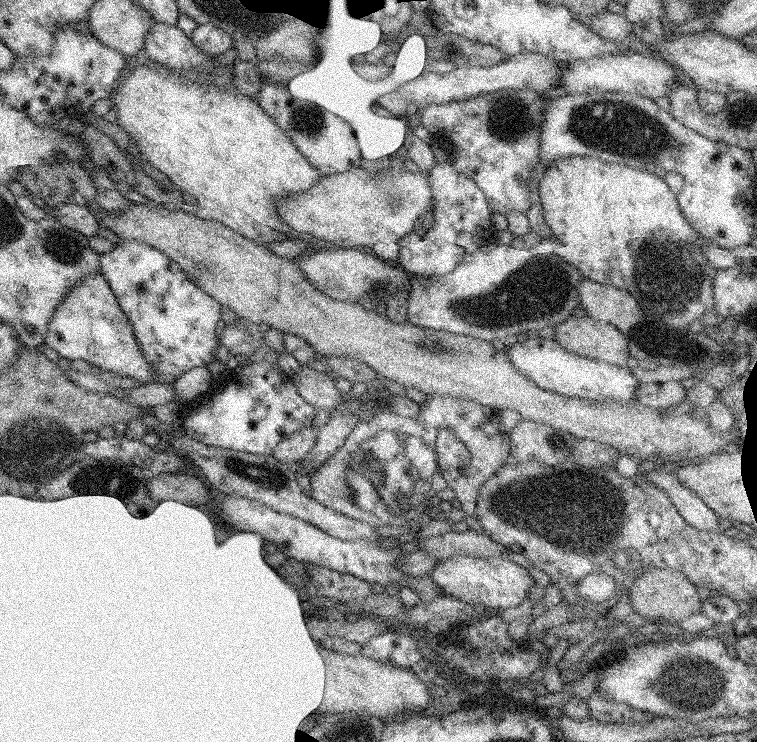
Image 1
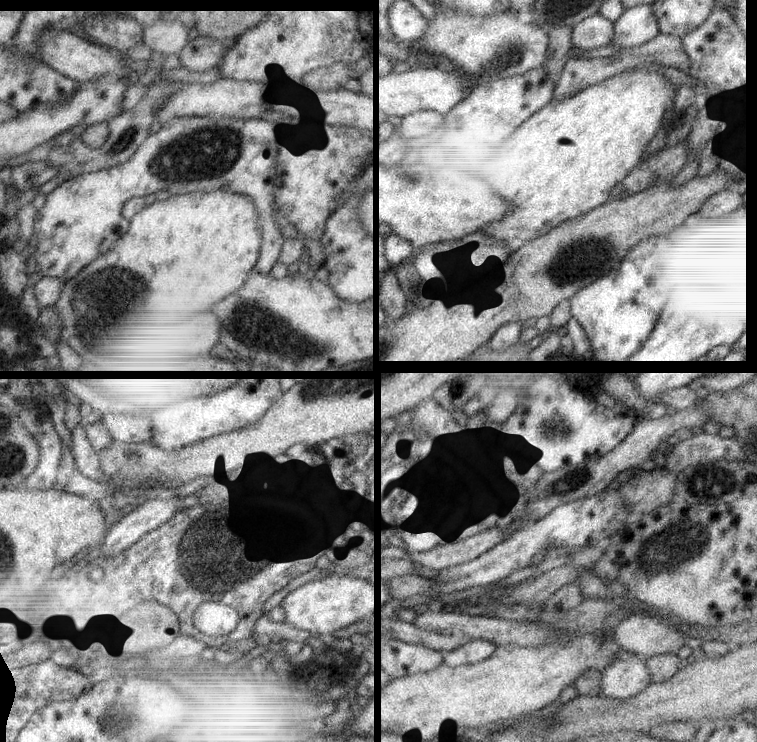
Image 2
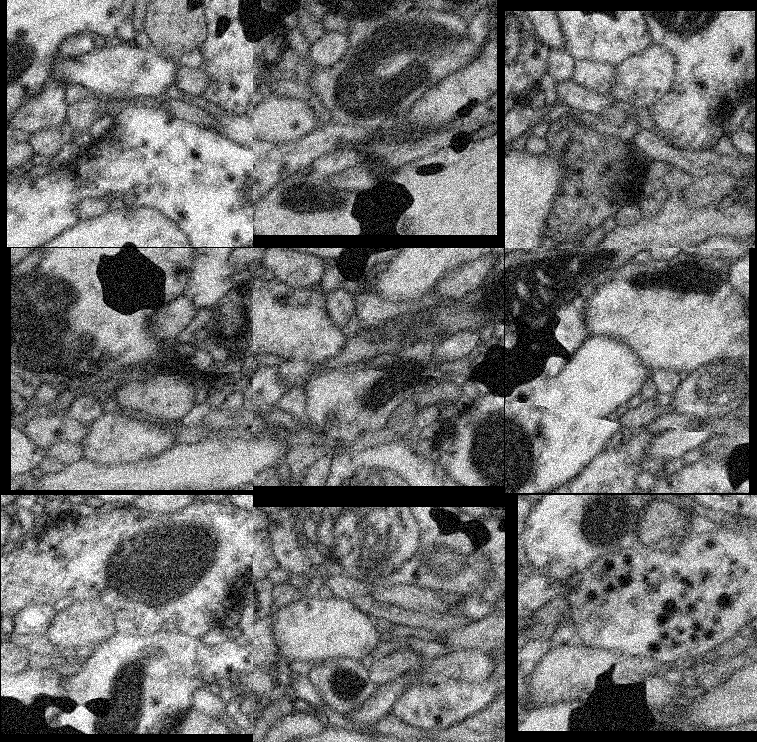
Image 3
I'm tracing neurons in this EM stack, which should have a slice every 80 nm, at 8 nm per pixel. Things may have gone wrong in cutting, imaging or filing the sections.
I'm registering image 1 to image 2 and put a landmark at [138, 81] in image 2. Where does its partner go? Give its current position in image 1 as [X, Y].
[671, 49]

